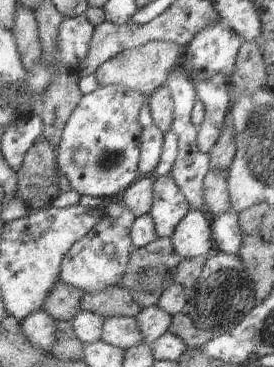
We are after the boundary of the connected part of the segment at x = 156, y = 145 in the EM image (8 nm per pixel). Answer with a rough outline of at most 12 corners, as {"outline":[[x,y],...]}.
{"outline":[[147,103],[138,122],[142,140],[138,172],[152,176],[161,160],[164,136]]}

